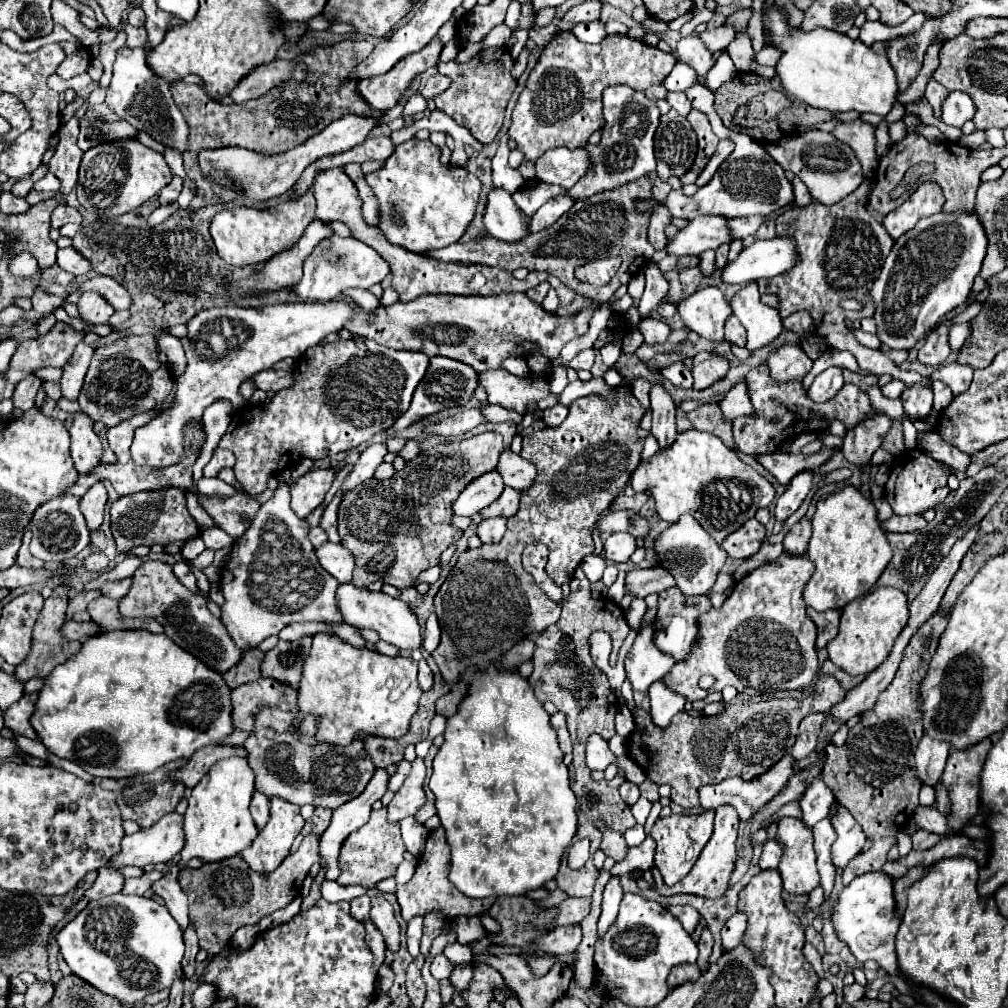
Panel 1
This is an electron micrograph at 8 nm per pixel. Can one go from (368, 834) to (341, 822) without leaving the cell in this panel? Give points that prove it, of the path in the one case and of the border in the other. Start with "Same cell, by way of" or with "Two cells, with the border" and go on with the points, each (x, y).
Two cells, with the border (336, 882), (340, 875), (338, 856), (344, 840), (354, 830), (364, 826), (370, 819), (370, 814), (373, 811)

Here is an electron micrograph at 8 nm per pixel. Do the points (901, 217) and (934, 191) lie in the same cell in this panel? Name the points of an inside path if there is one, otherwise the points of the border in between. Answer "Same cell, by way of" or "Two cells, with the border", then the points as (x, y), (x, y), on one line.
Same cell, by way of (921, 210)

